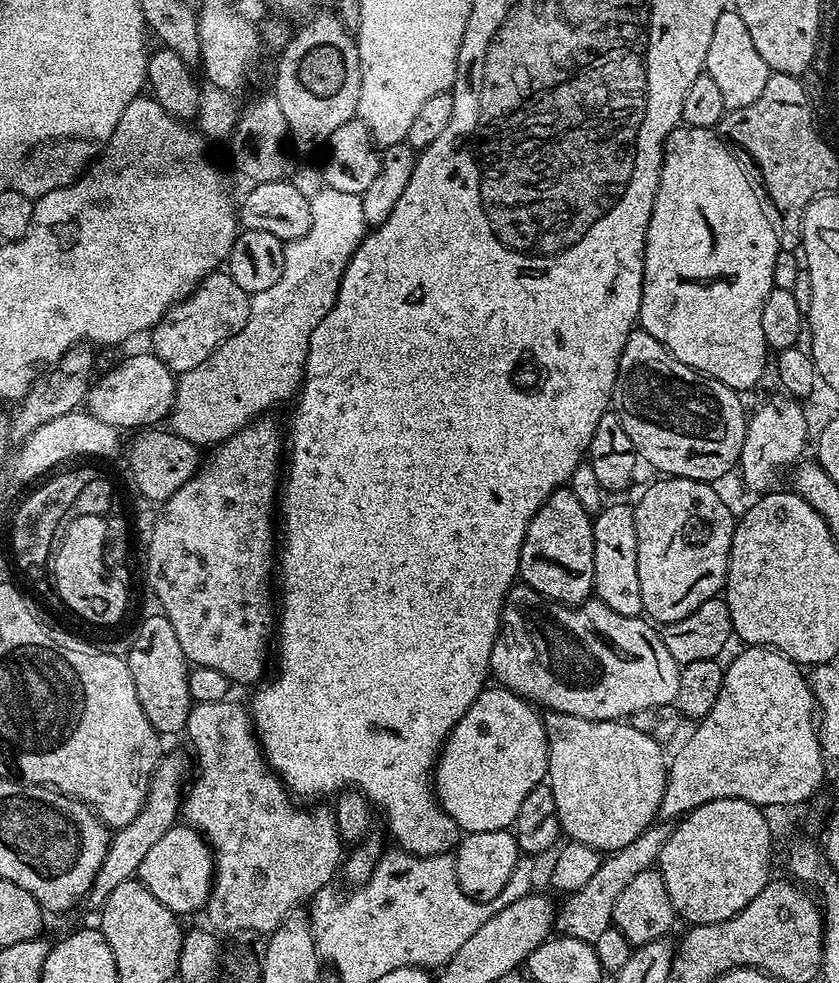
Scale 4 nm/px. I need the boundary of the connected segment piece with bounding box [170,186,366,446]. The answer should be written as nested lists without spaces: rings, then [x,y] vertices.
[[[327,186],[310,196],[310,230],[302,234],[302,238],[289,240],[284,246],[282,262],[282,278],[270,286],[270,290],[251,293],[250,318],[246,318],[246,326],[234,334],[206,362],[198,362],[188,372],[179,373],[176,381],[176,400],[170,413],[171,431],[177,432],[186,442],[197,446],[215,446],[230,438],[238,430],[242,430],[253,420],[263,417],[267,408],[280,404],[283,400],[291,401],[300,391],[304,383],[304,363],[310,346],[310,334],[314,334],[314,326],[330,314],[336,304],[342,274],[358,246],[366,235],[362,196],[345,194],[342,190],[334,190]]]

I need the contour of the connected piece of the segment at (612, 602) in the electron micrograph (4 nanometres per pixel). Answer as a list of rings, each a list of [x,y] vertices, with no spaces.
[[[624,504],[605,506],[595,513],[594,534],[594,596],[610,610],[627,616],[643,613],[642,589],[638,587],[638,530],[634,526],[634,511]]]

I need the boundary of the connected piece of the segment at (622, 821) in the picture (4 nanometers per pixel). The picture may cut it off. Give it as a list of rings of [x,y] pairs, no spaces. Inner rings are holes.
[[[545,711],[541,720],[547,730],[547,783],[554,794],[554,804],[561,831],[577,844],[590,846],[604,854],[611,854],[638,838],[651,827],[659,815],[662,794],[668,778],[667,755],[663,745],[639,733],[627,721],[590,720],[561,712]]]

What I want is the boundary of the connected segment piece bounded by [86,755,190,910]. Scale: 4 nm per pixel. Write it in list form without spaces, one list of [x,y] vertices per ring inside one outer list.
[[[165,755],[161,759],[155,774],[152,775],[152,785],[138,818],[134,818],[134,822],[111,833],[108,853],[106,858],[102,858],[102,866],[86,897],[86,904],[89,904],[93,910],[103,908],[106,898],[110,898],[110,893],[121,882],[136,876],[138,866],[142,866],[142,858],[146,858],[146,853],[158,843],[158,838],[162,838],[162,834],[166,834],[166,830],[170,830],[173,824],[177,823],[182,812],[182,797],[186,791],[186,781],[190,776],[190,760],[187,755],[185,756]]]

